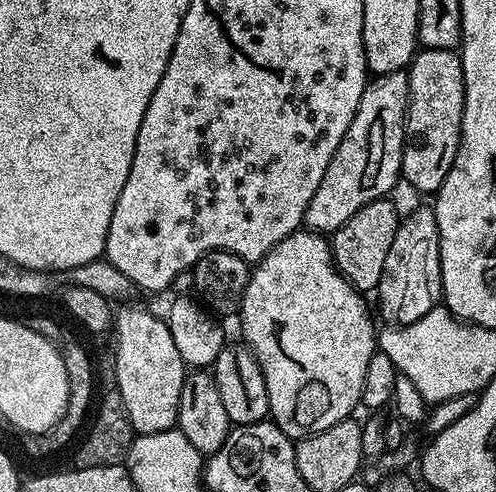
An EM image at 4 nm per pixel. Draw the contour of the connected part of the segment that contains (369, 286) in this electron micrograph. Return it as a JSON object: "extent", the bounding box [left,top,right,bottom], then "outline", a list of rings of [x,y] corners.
{"extent":[330,197,400,293],"outline":[[[383,197],[364,205],[360,213],[352,213],[340,229],[333,232],[330,251],[334,255],[334,263],[338,272],[348,280],[356,290],[363,293],[373,292],[380,281],[384,270],[384,261],[392,246],[393,238],[400,220],[400,212],[394,208],[393,198]]]}

